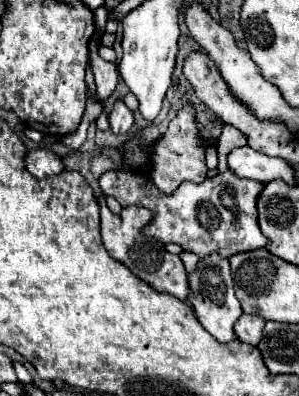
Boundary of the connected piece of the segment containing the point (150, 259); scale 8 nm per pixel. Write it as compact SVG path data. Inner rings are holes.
M104 193L98 195L98 205L100 205L100 215L102 215L102 241L104 241L104 247L108 249L110 257L124 263L136 277L140 277L152 289L170 293L170 295L186 301L190 287L188 287L188 275L184 271L184 265L182 265L180 257L168 253L164 249L164 243L160 243L158 239L146 237L142 233L142 229L154 219L154 213L150 209L130 205L130 207L124 207L116 215L106 207L106 195Z

